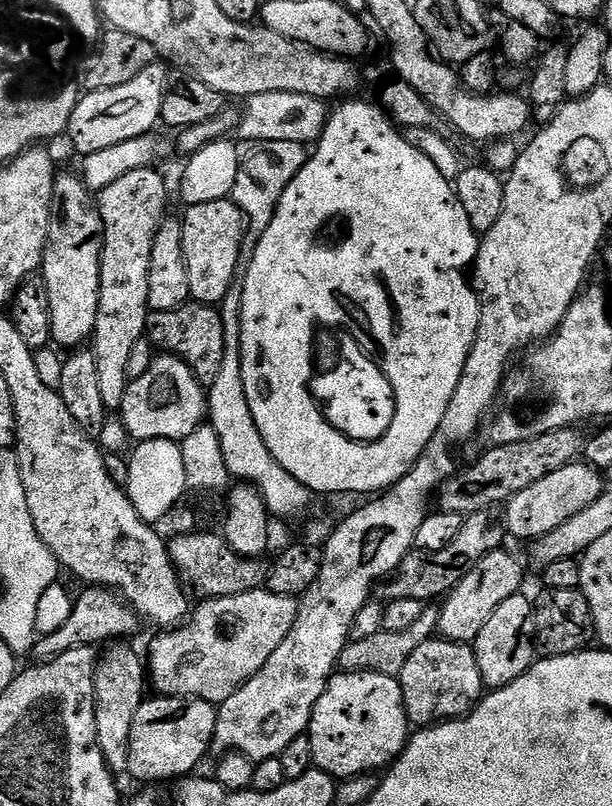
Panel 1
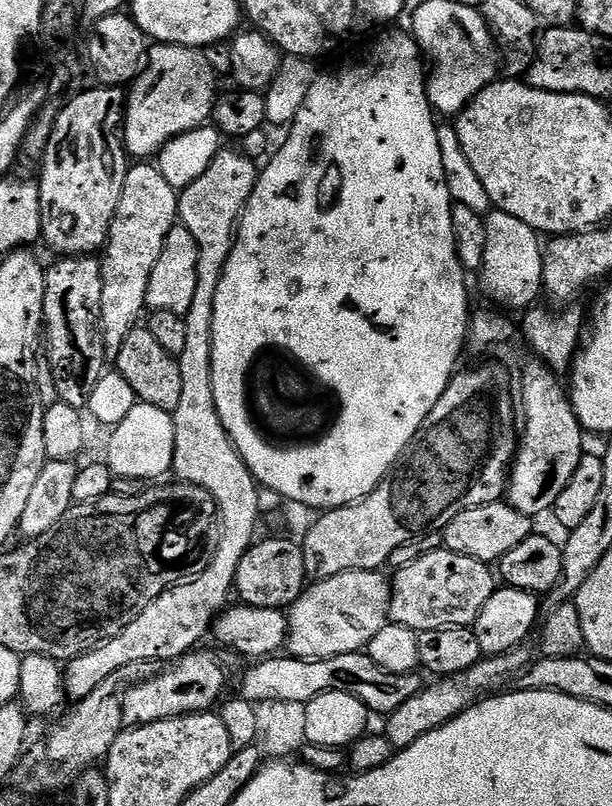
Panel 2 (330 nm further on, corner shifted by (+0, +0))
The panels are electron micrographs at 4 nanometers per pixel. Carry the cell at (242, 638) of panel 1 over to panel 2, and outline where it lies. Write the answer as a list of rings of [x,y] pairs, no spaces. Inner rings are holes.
[[[383,571],[347,572],[334,574],[334,578],[326,578],[309,583],[304,593],[292,604],[287,613],[288,638],[286,648],[297,660],[325,660],[334,658],[338,654],[362,652],[367,649],[369,642],[390,623],[388,611],[392,597],[392,585],[389,577]]]

